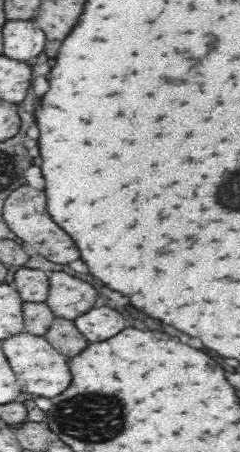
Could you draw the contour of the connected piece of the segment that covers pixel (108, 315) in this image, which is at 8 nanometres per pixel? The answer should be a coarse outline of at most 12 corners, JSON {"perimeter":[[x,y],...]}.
{"perimeter":[[110,307],[92,309],[74,319],[92,343],[106,341],[126,319]]}

